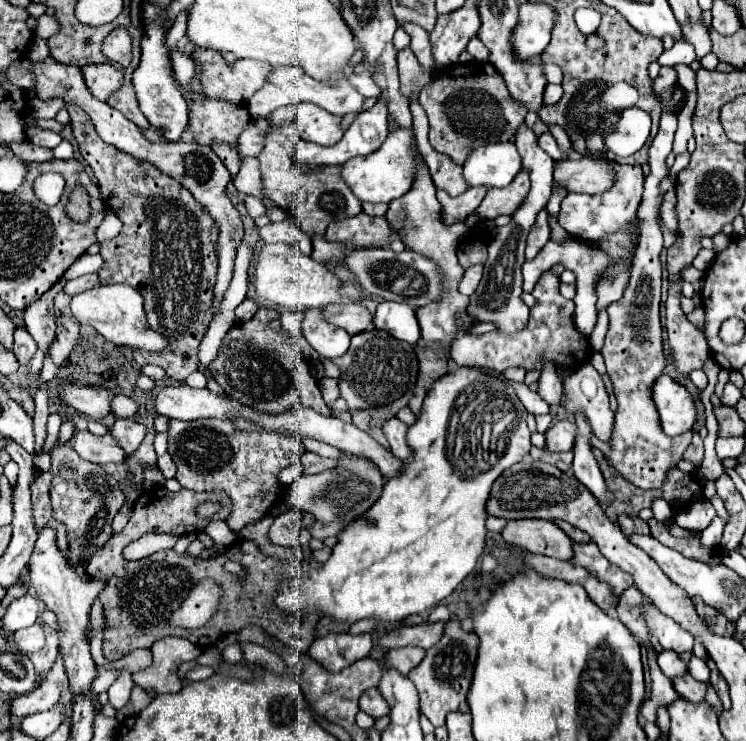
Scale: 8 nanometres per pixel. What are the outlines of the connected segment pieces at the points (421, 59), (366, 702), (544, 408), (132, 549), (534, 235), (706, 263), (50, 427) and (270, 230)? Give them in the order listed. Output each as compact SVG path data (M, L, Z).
M404 23L402 25L404 31L412 37L410 41L410 47L414 51L414 55L418 57L418 63L424 67L424 69L434 69L434 55L432 55L432 47L430 47L430 37L426 33L426 29L418 27L416 23Z
M372 687L372 689L366 689L360 697L360 709L366 711L368 715L372 715L374 719L378 717L384 717L390 713L390 705L386 703L386 699L380 695L378 687Z
M506 379L506 383L510 383L510 387L514 387L514 393L522 401L522 405L528 409L528 413L532 413L532 415L548 413L548 403L538 393L532 393L528 389L528 385L524 385L524 383L512 383L508 379Z
M146 533L140 539L136 539L134 543L130 543L124 549L124 557L126 559L142 559L148 557L160 549L172 549L176 545L178 537L176 535L166 535L166 533Z
M540 211L540 215L536 217L536 223L528 235L528 247L526 247L526 259L534 259L538 255L538 251L548 243L550 239L550 227L548 227L548 211Z
M702 248L694 259L692 265L698 270L705 272L713 263L715 256L716 253L713 250Z
M50 414L47 421L47 437L43 445L45 452L50 452L53 448L54 443L58 439L60 426L62 420L58 414Z
M280 221L280 223L268 223L260 229L260 239L264 243L288 243L296 245L304 255L312 253L312 241L310 237L300 231L300 227L294 221Z

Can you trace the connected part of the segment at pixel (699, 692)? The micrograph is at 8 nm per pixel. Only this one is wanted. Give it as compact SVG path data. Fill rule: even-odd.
M690 673L684 675L684 677L672 679L672 685L674 685L674 689L678 691L678 695L684 697L684 699L688 699L688 701L702 701L702 699L704 699L706 683L696 681Z

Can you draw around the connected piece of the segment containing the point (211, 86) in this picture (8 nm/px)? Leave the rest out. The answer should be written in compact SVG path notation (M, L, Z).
M196 49L194 59L202 65L202 85L208 97L246 103L266 81L272 67L262 61L236 61L228 65L218 51Z

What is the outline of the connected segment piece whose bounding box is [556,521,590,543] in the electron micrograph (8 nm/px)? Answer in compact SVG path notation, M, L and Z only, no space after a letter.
M558 521L556 523L572 541L578 541L578 543L588 543L590 541L590 537L584 533L584 531L580 531L580 529L576 529L576 527L572 527L570 523L566 523L566 521Z

